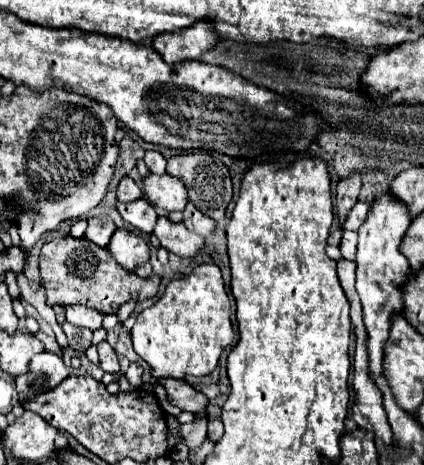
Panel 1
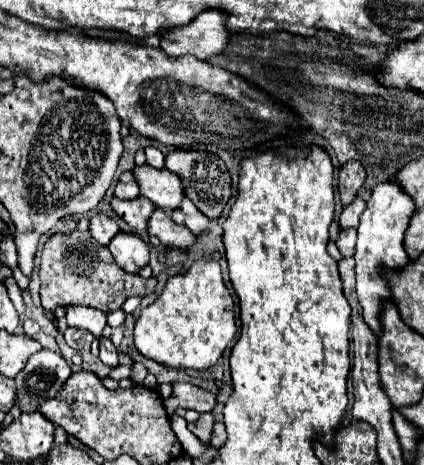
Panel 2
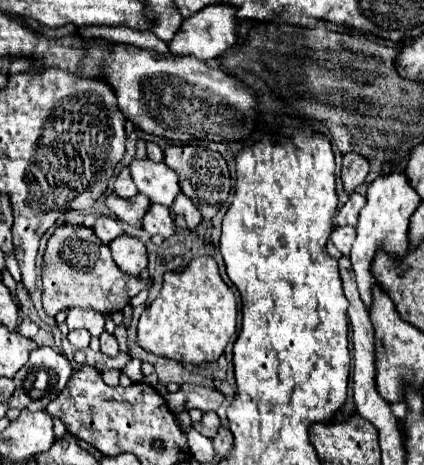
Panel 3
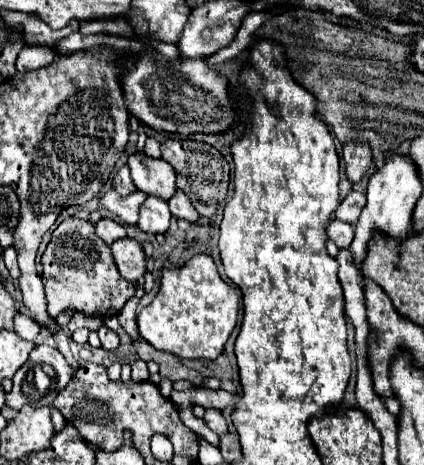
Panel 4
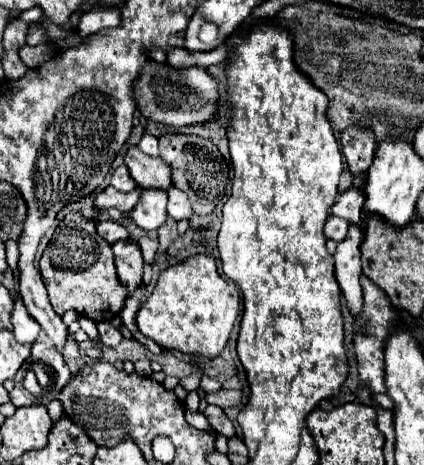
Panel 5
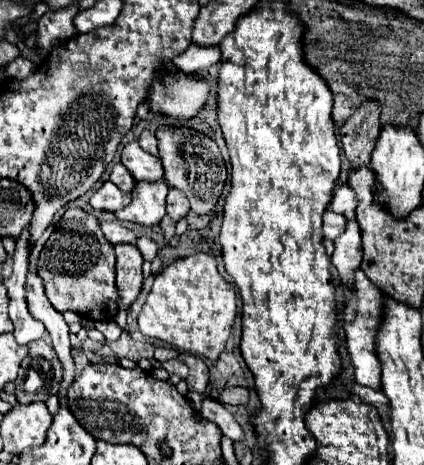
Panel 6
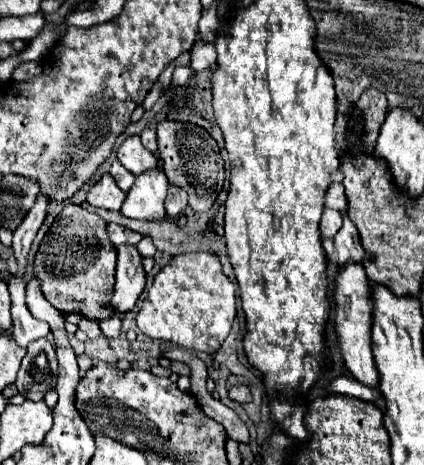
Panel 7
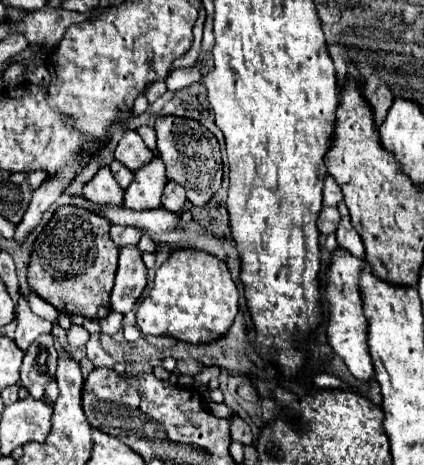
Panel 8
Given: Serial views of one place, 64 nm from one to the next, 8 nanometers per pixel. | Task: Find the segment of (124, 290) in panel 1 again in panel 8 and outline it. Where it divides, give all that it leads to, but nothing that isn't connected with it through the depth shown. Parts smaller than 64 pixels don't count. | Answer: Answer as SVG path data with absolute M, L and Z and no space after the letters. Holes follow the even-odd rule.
M62 206L34 244L28 266L30 288L64 314L100 320L110 314L110 290L118 266L118 246L108 236L110 222L80 206Z

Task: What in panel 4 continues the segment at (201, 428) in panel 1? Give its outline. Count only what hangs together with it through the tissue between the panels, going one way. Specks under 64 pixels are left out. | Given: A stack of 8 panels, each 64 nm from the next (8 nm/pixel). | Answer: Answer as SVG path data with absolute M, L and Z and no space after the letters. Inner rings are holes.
M206 410L206 414L204 414L204 422L206 422L206 426L212 430L212 432L216 432L218 436L222 436L222 434L226 434L228 432L228 428L226 428L226 420L224 420L224 416L218 412L218 410Z

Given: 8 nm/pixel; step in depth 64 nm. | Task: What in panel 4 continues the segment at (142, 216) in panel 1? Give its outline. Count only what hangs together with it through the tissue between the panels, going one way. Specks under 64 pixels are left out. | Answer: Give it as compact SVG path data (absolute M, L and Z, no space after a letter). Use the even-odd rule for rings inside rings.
M108 190L100 202L106 210L116 214L124 224L138 224L138 212L146 198L148 196L144 196L144 192L140 190L134 192L132 196L118 196L116 190Z

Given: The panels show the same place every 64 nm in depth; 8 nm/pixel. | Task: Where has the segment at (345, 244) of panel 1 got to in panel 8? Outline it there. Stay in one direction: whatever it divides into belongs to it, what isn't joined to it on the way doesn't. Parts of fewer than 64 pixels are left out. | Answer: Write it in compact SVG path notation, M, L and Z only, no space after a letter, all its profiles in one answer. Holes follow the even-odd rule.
M324 206L320 216L318 216L318 230L322 234L334 234L336 228L338 228L338 222L340 222L340 214L338 214L338 208L330 208L330 206Z

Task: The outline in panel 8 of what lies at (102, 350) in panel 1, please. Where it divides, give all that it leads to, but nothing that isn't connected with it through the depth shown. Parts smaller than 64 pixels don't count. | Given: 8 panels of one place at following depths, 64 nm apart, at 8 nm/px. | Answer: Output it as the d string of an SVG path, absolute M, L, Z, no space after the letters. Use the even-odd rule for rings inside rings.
M110 312L104 320L100 320L100 328L102 328L102 334L114 336L118 330L122 330L122 314Z

